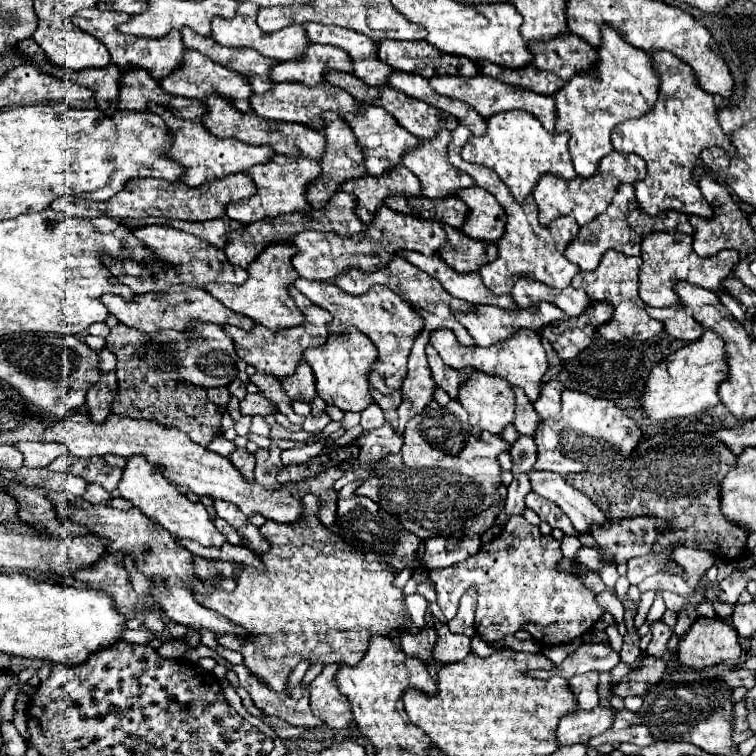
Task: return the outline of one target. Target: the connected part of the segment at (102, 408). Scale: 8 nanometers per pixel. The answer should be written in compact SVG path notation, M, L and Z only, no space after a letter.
M113 372L101 374L101 380L87 392L87 410L95 424L103 424L113 412L111 404L117 394L117 376Z

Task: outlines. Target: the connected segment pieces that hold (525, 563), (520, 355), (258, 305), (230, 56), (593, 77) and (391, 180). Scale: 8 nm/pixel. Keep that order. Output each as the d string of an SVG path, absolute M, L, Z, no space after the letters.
M511 516L499 534L499 558L490 550L489 545L482 544L479 552L471 558L463 560L449 568L441 570L431 570L429 578L435 584L437 590L437 604L441 606L443 614L447 620L451 620L457 614L459 608L459 598L463 592L471 586L477 584L479 590L479 602L477 602L477 614L475 614L475 626L483 634L487 642L495 642L507 634L515 634L519 630L529 632L541 646L553 646L553 644L567 644L573 642L575 638L581 638L585 632L589 632L603 610L595 602L595 594L583 584L583 578L571 572L561 572L557 564L561 562L563 554L559 548L559 542L549 534L543 536L539 532L539 526L527 524L523 516Z
M441 328L439 332L431 334L431 344L449 368L455 368L455 370L473 368L473 370L479 370L479 372L485 372L485 374L493 374L493 376L505 378L513 386L523 388L531 402L535 398L539 398L539 388L543 384L543 376L545 376L549 364L547 364L545 350L541 346L541 338L535 332L519 330L519 332L515 332L515 336L511 336L511 340L503 340L499 344L493 344L491 348L481 348L481 346L465 348L457 342L457 338L451 330Z
M271 244L267 246L247 268L249 278L247 284L233 286L233 284L207 284L207 292L223 302L233 312L245 314L257 324L265 326L271 332L281 332L287 328L303 326L305 316L299 312L295 302L289 296L289 286L299 278L295 268L291 266L291 258L295 256L295 244Z
M183 28L181 34L183 34L183 42L187 48L197 50L197 52L209 56L213 62L219 62L219 64L247 76L251 82L251 90L255 94L263 94L263 92L269 92L273 88L275 82L271 80L269 72L275 64L279 64L279 60L267 58L267 56L263 56L251 48L221 46L213 38L199 36L191 28Z
M603 26L603 44L599 46L599 62L589 74L577 74L561 90L553 94L557 104L555 132L569 132L569 152L581 178L591 178L603 156L613 152L611 132L625 120L645 116L655 106L659 92L659 74L647 52L627 44L613 28Z
M391 168L385 176L365 176L357 180L349 180L343 186L343 192L349 192L357 198L361 206L365 206L371 214L379 210L379 204L385 204L383 200L387 196L405 194L405 196L421 196L421 184L419 180L405 168Z

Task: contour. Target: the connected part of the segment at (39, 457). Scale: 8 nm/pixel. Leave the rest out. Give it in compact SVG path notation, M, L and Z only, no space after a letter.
M19 442L15 446L25 456L27 468L49 466L55 458L59 458L67 452L67 448L63 448L63 444L55 444L55 442Z

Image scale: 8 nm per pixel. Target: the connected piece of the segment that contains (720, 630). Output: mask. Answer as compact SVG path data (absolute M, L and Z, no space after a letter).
M699 618L685 636L679 636L677 660L681 666L705 670L719 664L737 664L741 654L735 628L717 618Z

